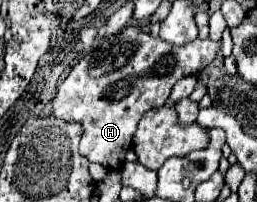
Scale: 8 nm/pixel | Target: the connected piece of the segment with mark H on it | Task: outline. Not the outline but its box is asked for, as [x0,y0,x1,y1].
[52,25,220,171]

